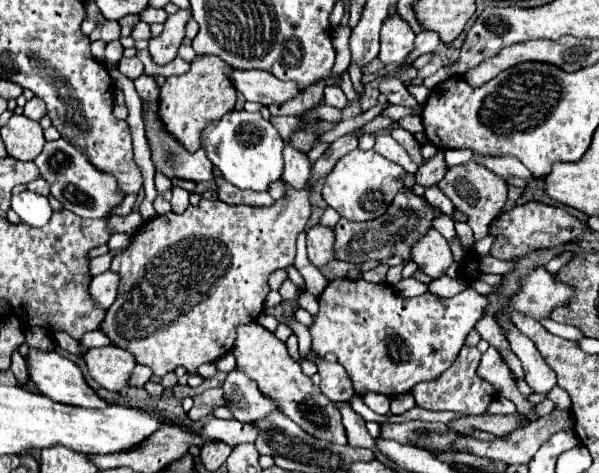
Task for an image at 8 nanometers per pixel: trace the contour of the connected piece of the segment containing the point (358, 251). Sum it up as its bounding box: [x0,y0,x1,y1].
[334,191,440,263]

